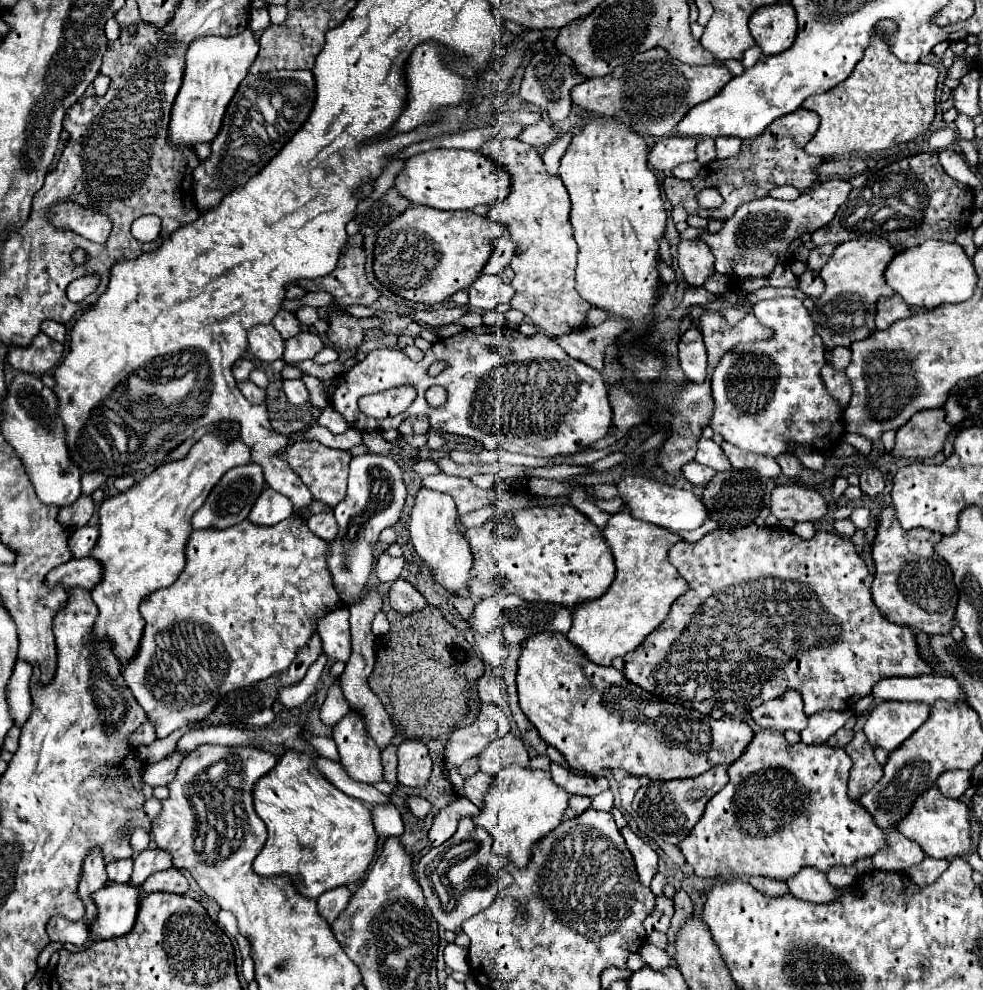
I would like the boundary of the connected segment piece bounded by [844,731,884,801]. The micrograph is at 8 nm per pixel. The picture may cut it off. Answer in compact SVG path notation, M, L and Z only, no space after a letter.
M862 731L854 733L852 741L844 747L852 759L852 771L848 779L848 795L852 801L858 801L878 779L882 779L882 765L874 757L874 749L868 745Z

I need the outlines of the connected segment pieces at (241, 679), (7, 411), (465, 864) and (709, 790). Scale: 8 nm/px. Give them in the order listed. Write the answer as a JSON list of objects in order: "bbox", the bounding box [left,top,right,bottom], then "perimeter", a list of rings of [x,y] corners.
[{"bbox":[122,515,340,739],"perimeter":[[[290,515],[290,519],[284,519],[282,523],[278,523],[274,527],[258,527],[258,525],[254,525],[246,519],[246,521],[242,521],[234,527],[228,527],[226,531],[192,531],[192,537],[190,537],[188,549],[186,549],[186,567],[180,573],[178,581],[174,585],[170,585],[166,589],[158,589],[158,591],[154,591],[148,597],[142,599],[140,613],[146,621],[142,645],[140,645],[140,651],[138,651],[136,659],[132,659],[130,663],[126,663],[122,667],[124,681],[130,687],[132,695],[136,697],[138,705],[146,711],[150,721],[156,723],[156,737],[158,739],[168,737],[172,731],[184,727],[190,721],[204,719],[228,691],[264,681],[266,677],[270,677],[274,673],[280,673],[280,671],[290,667],[290,663],[296,657],[296,651],[310,639],[318,619],[328,609],[334,609],[340,601],[338,593],[334,591],[334,585],[330,583],[330,571],[326,571],[326,551],[330,551],[330,543],[312,535],[310,529],[306,527],[306,519],[302,519],[298,515]]]},{"bbox":[2,373,80,507],"perimeter":[[[18,373],[8,389],[6,401],[4,401],[4,421],[2,421],[2,433],[6,441],[16,449],[20,455],[28,479],[40,499],[40,503],[56,505],[56,507],[70,507],[80,497],[80,467],[70,459],[68,447],[66,447],[66,431],[64,423],[58,415],[58,397],[52,389],[48,389],[40,377]]]},{"bbox":[418,817,502,947],"perimeter":[[[470,817],[460,819],[458,831],[450,841],[430,849],[418,863],[418,883],[424,891],[426,903],[440,927],[456,933],[456,945],[468,947],[468,937],[458,933],[462,923],[476,913],[482,913],[496,899],[494,877],[502,869],[502,857],[494,855],[492,837],[482,827],[474,825]]]},{"bbox":[632,765,728,845],"perimeter":[[[716,765],[710,771],[694,777],[694,779],[676,779],[676,781],[648,781],[638,789],[638,795],[634,797],[632,809],[642,817],[642,825],[644,825],[644,833],[652,839],[660,837],[666,843],[678,845],[688,833],[690,829],[698,823],[698,819],[704,813],[706,803],[714,797],[714,793],[718,793],[724,785],[728,783],[728,775],[726,775],[726,767],[724,765]]]}]

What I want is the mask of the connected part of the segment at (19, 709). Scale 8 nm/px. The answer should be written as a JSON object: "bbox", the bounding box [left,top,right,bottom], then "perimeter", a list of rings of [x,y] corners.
{"bbox":[6,659,32,727],"perimeter":[[[18,659],[8,683],[8,697],[6,697],[10,705],[10,715],[14,715],[16,727],[22,727],[30,717],[30,707],[32,707],[30,689],[28,689],[30,675],[32,675],[32,667],[26,661]]]}

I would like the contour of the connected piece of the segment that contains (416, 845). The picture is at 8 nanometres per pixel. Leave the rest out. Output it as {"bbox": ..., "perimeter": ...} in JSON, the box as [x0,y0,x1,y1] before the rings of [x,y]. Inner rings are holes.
{"bbox":[370,605,484,853],"perimeter":[[[426,605],[422,611],[416,611],[414,615],[398,615],[396,611],[388,611],[386,615],[388,615],[388,621],[390,621],[390,631],[388,631],[388,639],[386,639],[386,635],[376,639],[376,663],[374,663],[374,671],[370,675],[370,689],[374,691],[374,695],[380,697],[380,701],[386,707],[386,713],[390,715],[390,719],[392,719],[392,723],[396,727],[396,735],[398,737],[394,739],[394,743],[398,745],[400,741],[406,741],[406,739],[418,739],[418,741],[426,743],[426,747],[430,751],[430,757],[432,757],[432,763],[434,763],[432,775],[430,775],[430,785],[426,785],[422,789],[416,789],[416,791],[406,791],[406,789],[398,787],[390,795],[390,801],[402,813],[404,827],[406,827],[404,835],[400,837],[400,843],[408,853],[418,853],[428,845],[428,829],[432,825],[432,817],[442,807],[450,805],[458,797],[454,793],[454,789],[450,787],[450,783],[442,777],[444,747],[446,747],[446,741],[448,741],[448,737],[450,737],[450,733],[454,729],[470,725],[470,723],[476,721],[480,699],[478,699],[478,693],[476,693],[474,685],[476,685],[476,679],[480,679],[482,673],[484,673],[484,663],[478,657],[476,649],[472,649],[472,645],[464,639],[464,635],[458,633],[458,629],[452,627],[444,619],[440,609],[436,609],[434,605]],[[404,791],[406,791],[406,795],[420,795],[420,797],[428,799],[432,803],[432,813],[422,821],[414,819],[406,809]]]}

